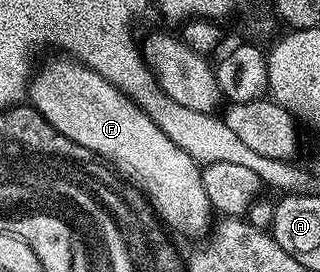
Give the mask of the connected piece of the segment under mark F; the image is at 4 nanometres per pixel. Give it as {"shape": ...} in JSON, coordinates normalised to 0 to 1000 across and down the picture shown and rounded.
{"shape":[[[219,206],[172,210],[184,213],[153,217],[125,257],[119,246],[106,261],[91,301],[94,386],[178,485],[284,548],[413,688],[456,710],[500,805],[534,846],[563,846],[606,882],[631,879],[663,842],[666,776],[653,721],[641,721],[641,676],[628,676],[625,599],[575,559],[363,305]]]}

